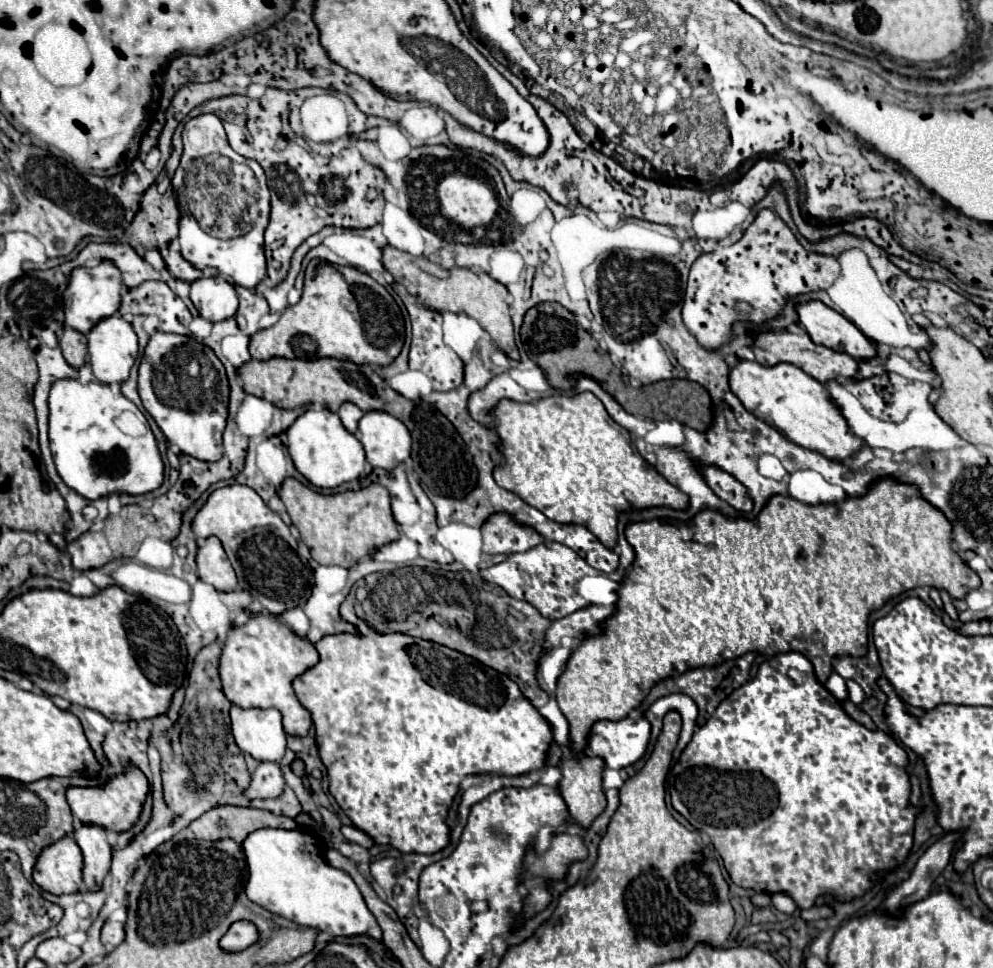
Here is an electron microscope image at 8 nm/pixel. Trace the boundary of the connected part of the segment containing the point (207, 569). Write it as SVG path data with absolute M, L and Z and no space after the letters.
M207 537L197 549L197 575L201 581L213 585L219 591L237 589L235 571L227 559L227 553L217 537Z

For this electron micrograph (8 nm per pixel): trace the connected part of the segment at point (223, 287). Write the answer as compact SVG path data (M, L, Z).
M219 273L191 281L191 301L207 321L223 321L237 313L235 287Z

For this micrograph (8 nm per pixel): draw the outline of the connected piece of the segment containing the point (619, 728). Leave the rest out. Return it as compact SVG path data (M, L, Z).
M644 717L597 721L583 753L587 757L601 757L609 769L623 769L644 756L650 734L651 725Z

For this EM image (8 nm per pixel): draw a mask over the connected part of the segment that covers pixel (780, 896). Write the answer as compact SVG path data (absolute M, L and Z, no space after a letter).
M773 893L771 901L773 901L773 907L783 913L795 913L795 909L797 909L795 901L787 893Z

